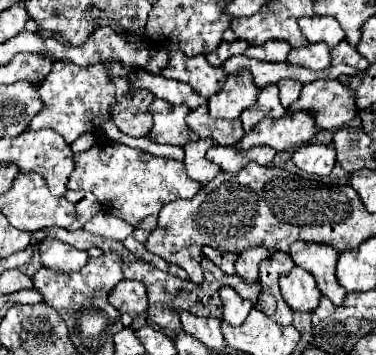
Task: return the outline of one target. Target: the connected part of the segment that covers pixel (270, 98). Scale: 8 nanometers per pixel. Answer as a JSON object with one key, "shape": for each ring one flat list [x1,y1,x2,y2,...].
{"shape":[[266,85,264,89,260,89,256,103,252,107,244,109,244,113,242,113,244,131,252,131,254,125,258,121,262,121,264,117,282,117,284,113,286,113,286,109,280,103,278,87,276,85]]}

